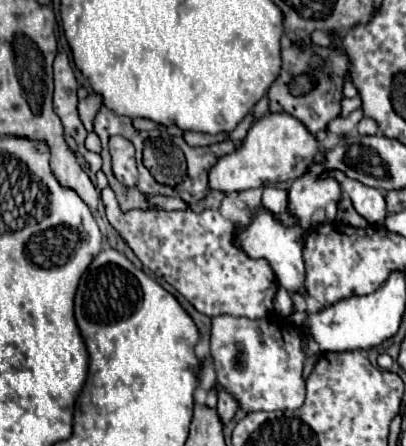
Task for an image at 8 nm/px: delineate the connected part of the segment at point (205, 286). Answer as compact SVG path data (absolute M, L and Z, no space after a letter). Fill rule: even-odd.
M105 188L105 190L101 190L101 200L103 200L103 204L105 204L105 210L107 210L107 218L109 218L109 222L113 224L113 228L127 240L127 244L131 246L131 250L137 254L137 258L143 262L143 266L147 266L157 278L163 278L165 282L169 282L187 302L191 302L201 314L205 314L205 316L217 316L217 314L229 314L229 316L247 316L247 318L265 318L265 316L269 316L271 312L273 312L273 296L275 296L275 292L277 292L277 278L275 278L275 274L273 274L273 270L271 270L271 266L265 262L265 260L253 260L253 258L249 258L243 250L239 250L239 248L235 248L233 246L233 234L237 232L237 226L233 224L233 222L229 222L227 218L223 218L219 212L215 212L215 210L203 210L203 212L193 212L193 210L175 210L175 212L169 212L169 210L161 210L161 208L147 208L147 210L141 210L141 208L135 208L135 210L129 210L129 212L123 212L121 208L119 208L119 202L117 202L117 198L115 198L115 194L113 194L113 190L111 188Z

